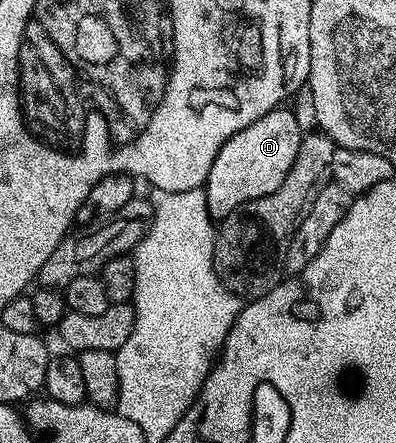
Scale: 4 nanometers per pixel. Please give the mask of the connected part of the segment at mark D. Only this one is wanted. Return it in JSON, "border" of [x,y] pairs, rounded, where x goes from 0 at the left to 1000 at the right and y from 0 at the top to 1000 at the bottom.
{"border":[[[710,239],[662,257],[646,275],[631,275],[621,293],[601,293],[561,330],[561,339],[545,343],[540,366],[530,375],[530,393],[515,411],[513,431],[520,438],[525,481],[540,492],[576,488],[593,470],[631,456],[641,447],[664,447],[672,438],[692,438],[712,411],[722,411],[722,393],[732,375],[742,375],[742,357],[753,357],[753,330],[763,321],[770,300],[758,296],[753,266],[742,266],[735,242]]]}

